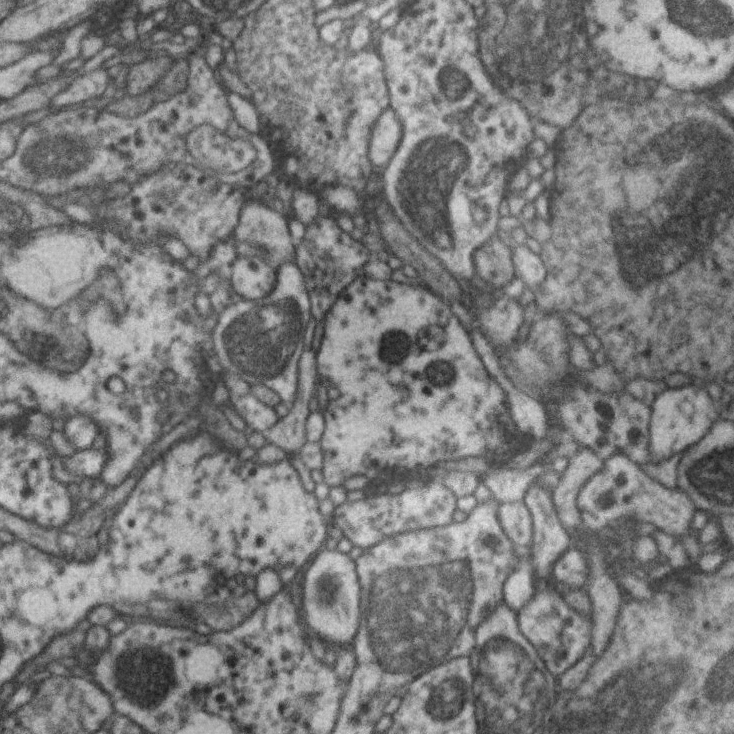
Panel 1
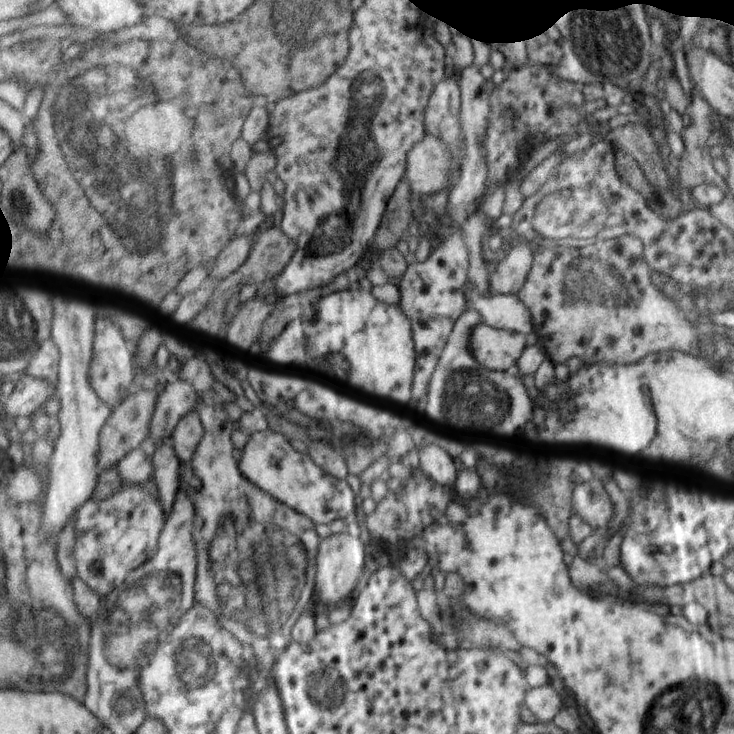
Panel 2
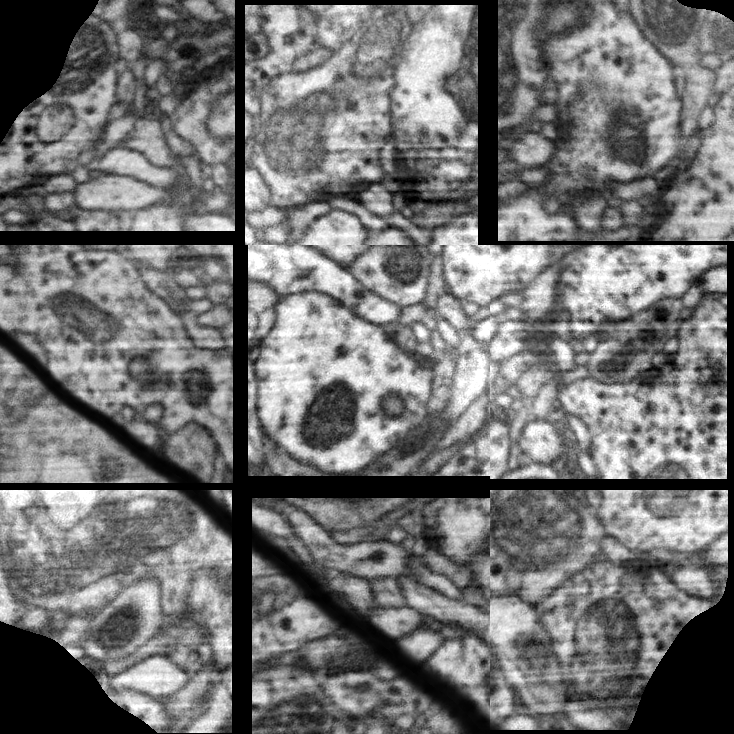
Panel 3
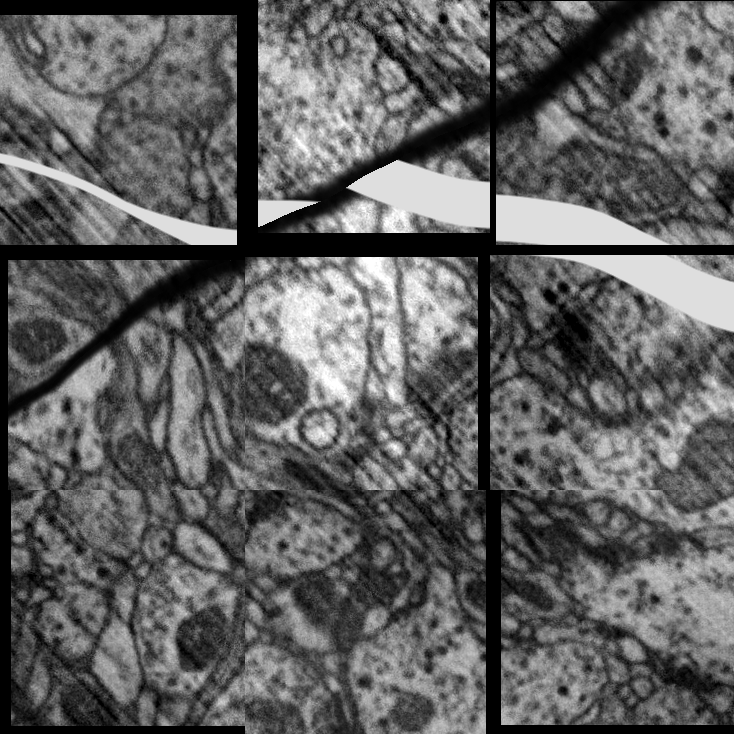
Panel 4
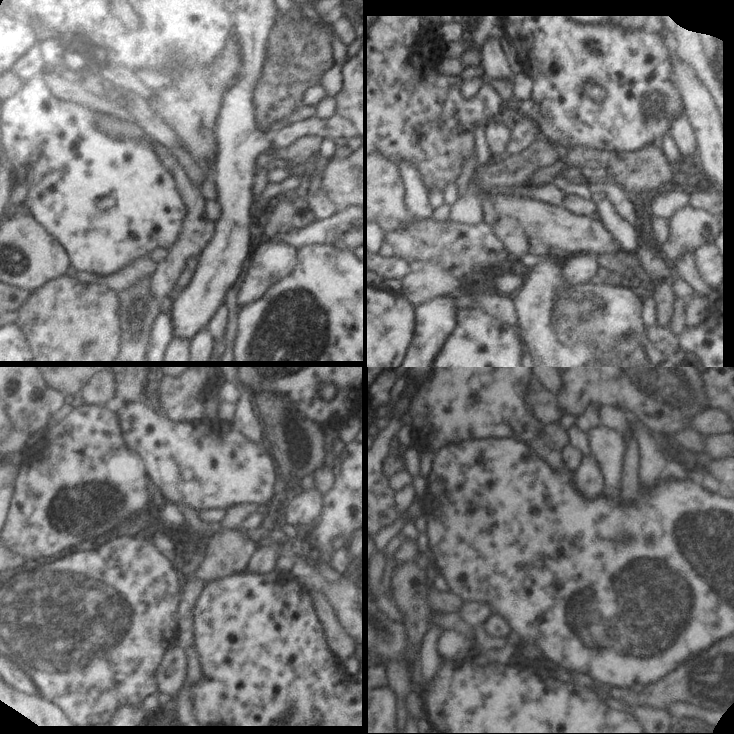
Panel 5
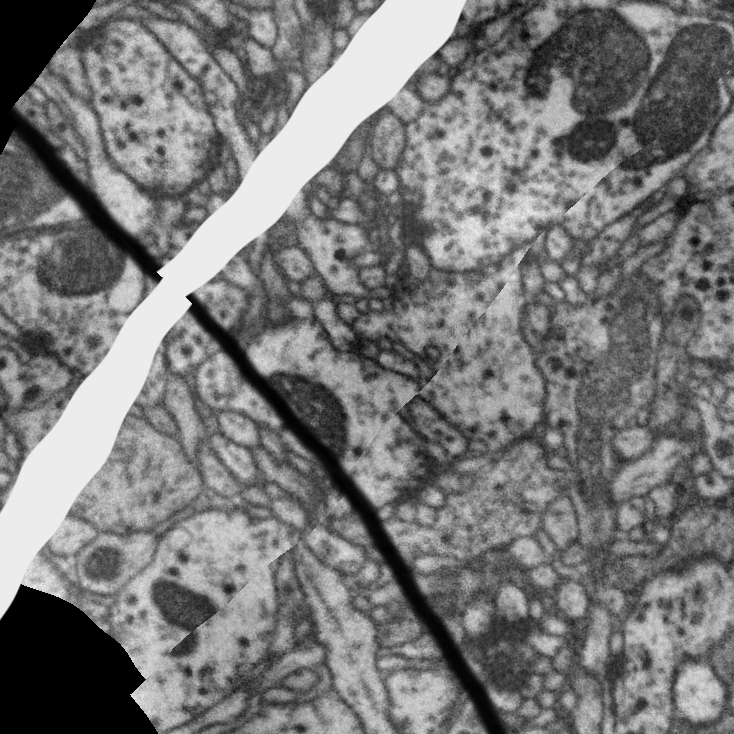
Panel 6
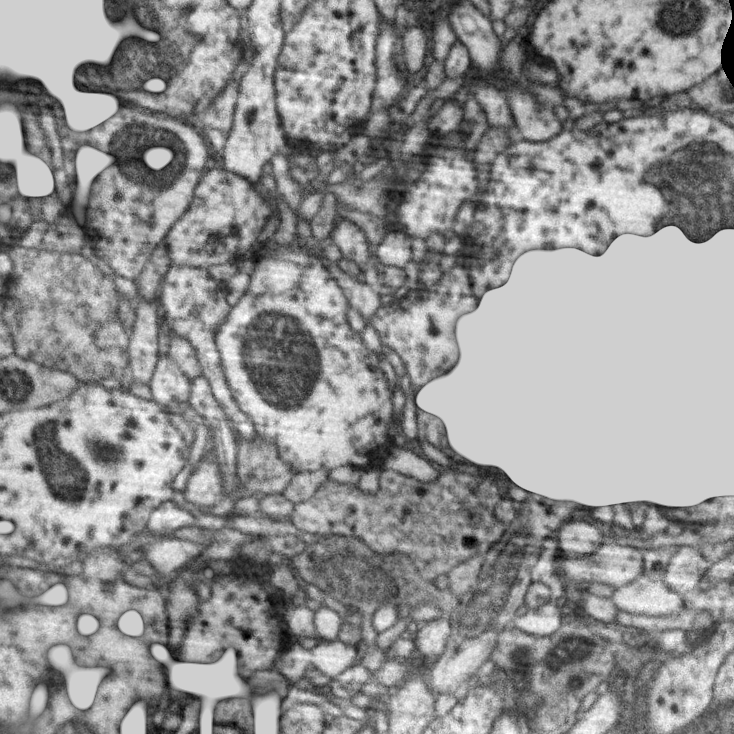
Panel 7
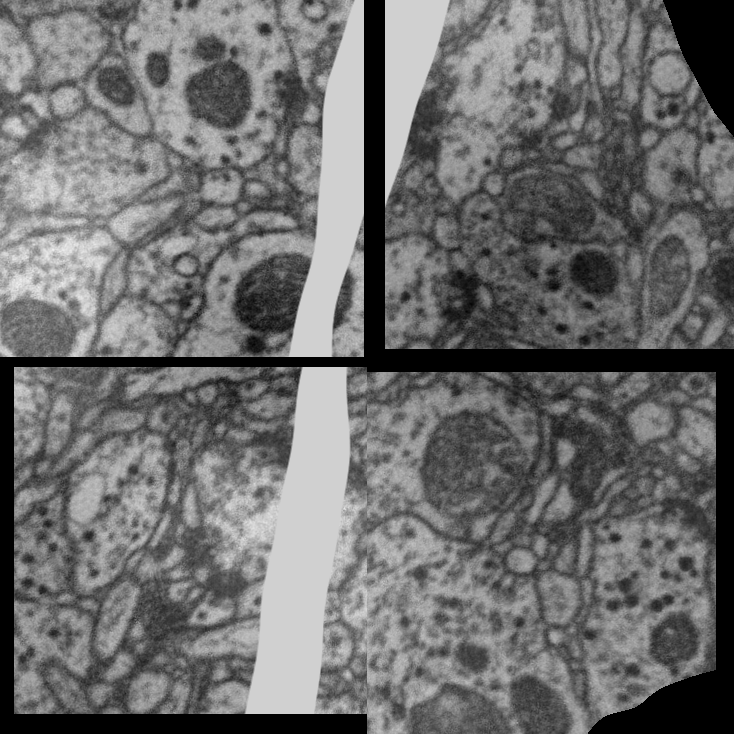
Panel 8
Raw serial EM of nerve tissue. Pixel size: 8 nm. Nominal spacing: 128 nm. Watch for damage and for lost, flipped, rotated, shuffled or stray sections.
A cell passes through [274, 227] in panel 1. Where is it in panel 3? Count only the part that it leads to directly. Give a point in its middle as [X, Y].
[249, 185]

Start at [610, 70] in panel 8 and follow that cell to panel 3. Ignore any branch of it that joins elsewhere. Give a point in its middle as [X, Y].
[89, 308]

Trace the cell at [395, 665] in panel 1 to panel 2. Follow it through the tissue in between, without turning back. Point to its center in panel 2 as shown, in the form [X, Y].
[256, 564]

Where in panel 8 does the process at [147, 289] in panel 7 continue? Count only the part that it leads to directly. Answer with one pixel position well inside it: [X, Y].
[115, 285]

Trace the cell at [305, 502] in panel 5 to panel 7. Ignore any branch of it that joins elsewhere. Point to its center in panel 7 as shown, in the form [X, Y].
[349, 238]

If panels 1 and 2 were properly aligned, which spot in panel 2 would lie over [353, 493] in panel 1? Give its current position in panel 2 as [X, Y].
[347, 471]

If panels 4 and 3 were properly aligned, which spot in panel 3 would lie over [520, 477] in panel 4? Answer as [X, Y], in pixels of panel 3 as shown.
[513, 266]

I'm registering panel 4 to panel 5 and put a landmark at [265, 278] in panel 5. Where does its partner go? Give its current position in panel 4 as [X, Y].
[231, 356]

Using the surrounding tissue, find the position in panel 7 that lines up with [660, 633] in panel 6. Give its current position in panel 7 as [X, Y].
[499, 712]

